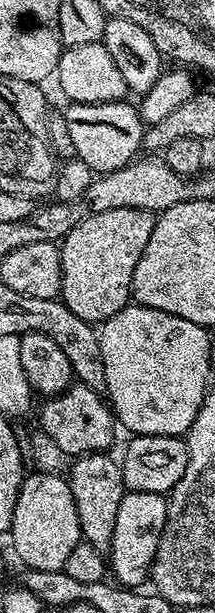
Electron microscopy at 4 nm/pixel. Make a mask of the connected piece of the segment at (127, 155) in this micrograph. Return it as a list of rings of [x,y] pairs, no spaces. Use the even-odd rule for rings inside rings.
[[[127,100],[97,104],[71,102],[61,110],[61,117],[69,124],[69,136],[73,136],[75,153],[81,161],[89,164],[92,172],[108,174],[120,170],[140,153],[145,123],[140,111],[129,103]]]

